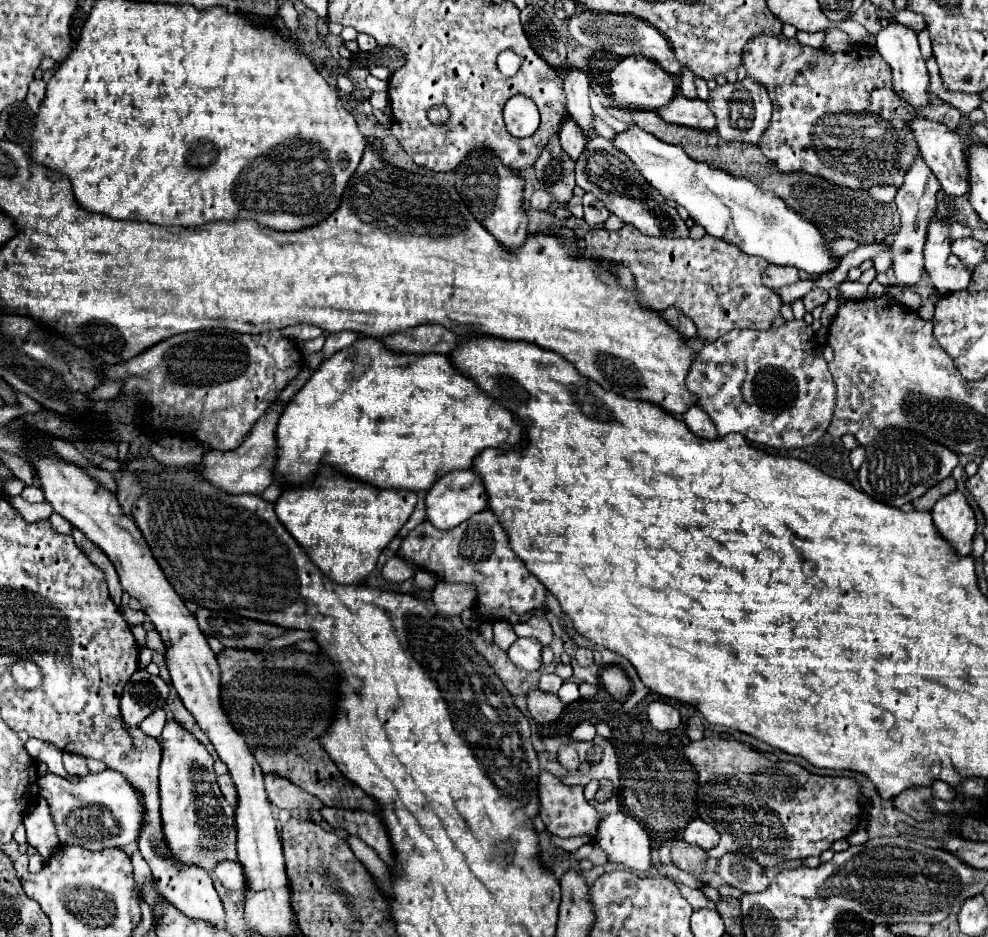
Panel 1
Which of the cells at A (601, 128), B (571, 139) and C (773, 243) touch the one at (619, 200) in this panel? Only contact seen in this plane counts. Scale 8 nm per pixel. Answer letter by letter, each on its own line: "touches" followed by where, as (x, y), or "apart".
A: touches (604, 137)
B: touches (583, 148)
C: touches (638, 170)

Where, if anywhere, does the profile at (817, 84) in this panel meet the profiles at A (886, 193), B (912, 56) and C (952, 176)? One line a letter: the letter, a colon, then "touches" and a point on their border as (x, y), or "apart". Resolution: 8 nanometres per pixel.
A: touches (884, 184)
B: touches (893, 88)
C: touches (928, 118)

